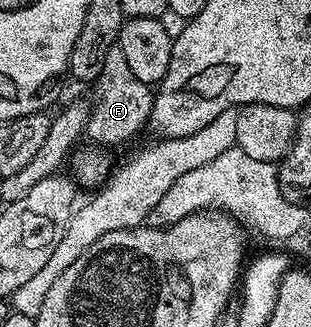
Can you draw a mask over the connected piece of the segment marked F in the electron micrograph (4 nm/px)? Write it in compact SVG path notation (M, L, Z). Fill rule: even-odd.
M117 46L110 48L104 58L104 66L96 81L98 93L92 99L90 117L86 123L85 139L94 146L106 144L122 144L129 136L137 134L150 123L150 111L154 105L154 92L151 85L140 82L128 62L124 62L124 54Z

